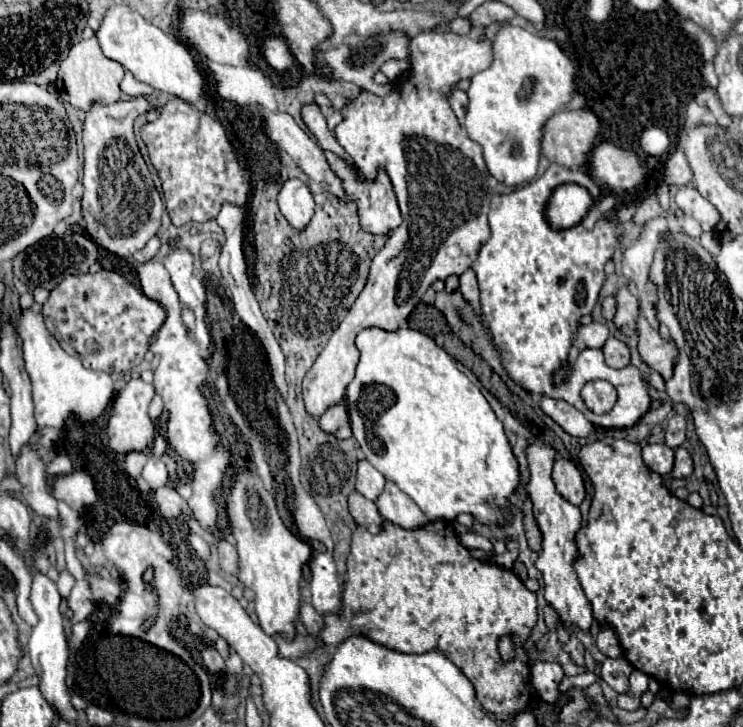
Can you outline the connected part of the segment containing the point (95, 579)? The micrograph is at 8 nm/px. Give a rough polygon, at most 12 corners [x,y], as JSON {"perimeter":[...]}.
{"perimeter":[[97,574],[85,578],[97,602],[114,606],[120,598],[120,584],[102,580]]}

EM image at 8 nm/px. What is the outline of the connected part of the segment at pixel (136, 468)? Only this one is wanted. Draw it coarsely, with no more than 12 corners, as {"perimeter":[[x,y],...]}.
{"perimeter":[[128,452],[124,468],[138,478],[148,456],[144,452]]}

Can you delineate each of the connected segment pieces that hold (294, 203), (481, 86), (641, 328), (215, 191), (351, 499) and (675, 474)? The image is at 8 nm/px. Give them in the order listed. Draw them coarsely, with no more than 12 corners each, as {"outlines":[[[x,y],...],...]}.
{"outlines":[[[300,180],[284,182],[278,206],[302,232],[314,216],[312,194]],[[490,24],[464,128],[506,186],[534,180],[544,122],[576,64],[518,26]],[[640,314],[640,358],[664,380],[672,378],[678,350]],[[172,98],[140,128],[174,226],[246,204],[244,158]],[[352,492],[348,508],[360,526],[380,532],[384,518],[372,500]],[[678,448],[674,456],[672,478],[688,478],[692,474],[692,456]]]}

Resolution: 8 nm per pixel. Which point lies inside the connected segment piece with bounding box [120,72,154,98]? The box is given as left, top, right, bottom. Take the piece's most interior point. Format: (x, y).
(131, 86)

